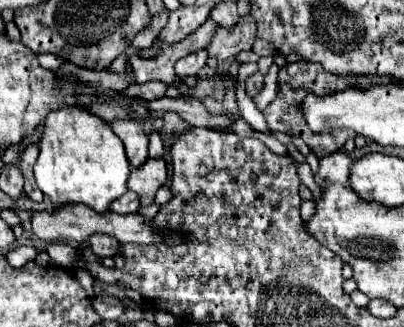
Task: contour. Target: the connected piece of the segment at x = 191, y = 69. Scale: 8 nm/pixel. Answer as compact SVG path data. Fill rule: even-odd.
M198 51L198 53L192 53L188 57L182 57L178 63L176 63L176 75L180 79L188 77L188 75L198 75L198 71L206 65L206 51Z

